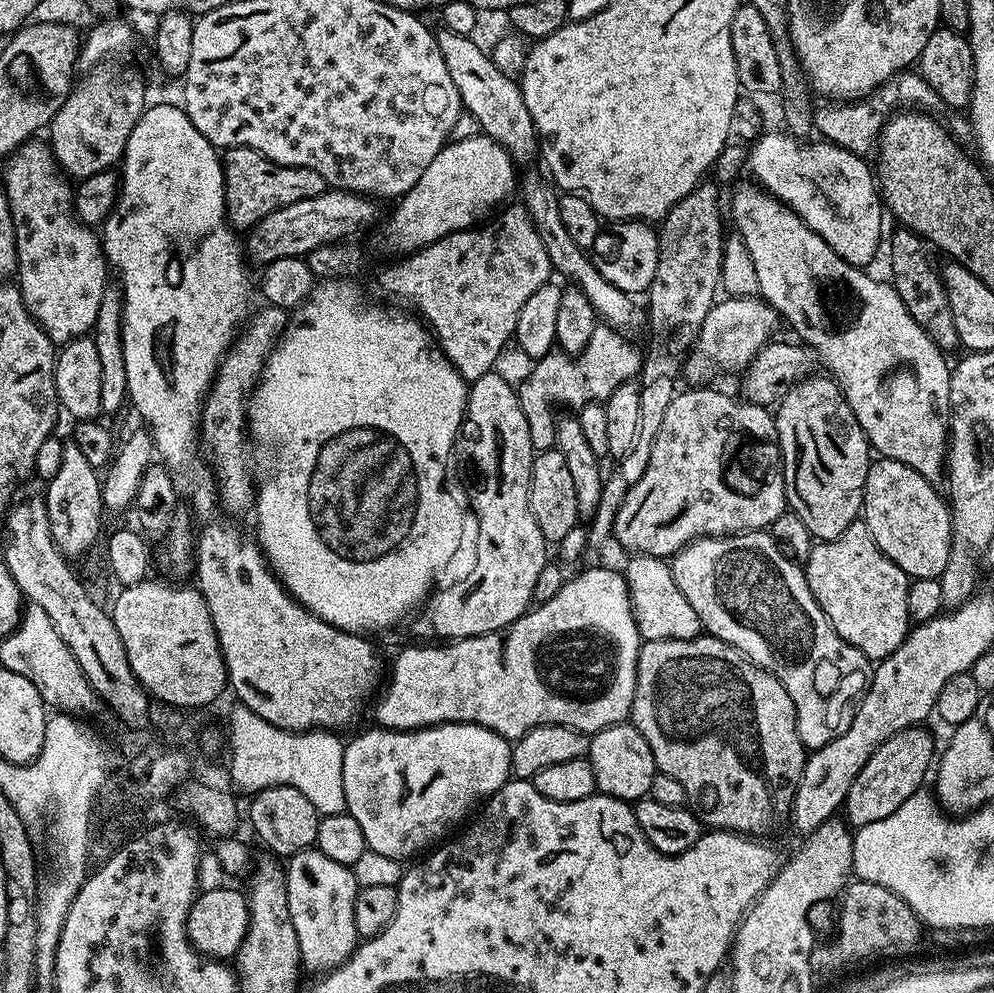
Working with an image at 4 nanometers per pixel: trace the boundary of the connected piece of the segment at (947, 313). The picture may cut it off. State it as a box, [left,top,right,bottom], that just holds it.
[890,226,960,350]

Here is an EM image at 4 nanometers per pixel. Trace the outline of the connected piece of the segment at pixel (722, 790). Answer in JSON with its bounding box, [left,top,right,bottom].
[630,634,806,838]

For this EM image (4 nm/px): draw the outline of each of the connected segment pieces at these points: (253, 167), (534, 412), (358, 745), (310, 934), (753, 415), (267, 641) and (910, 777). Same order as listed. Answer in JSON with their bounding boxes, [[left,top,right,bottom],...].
[[222,148,326,230],[518,326,642,453],[342,724,512,862],[286,848,358,974],[612,386,786,558],[194,520,380,732],[846,726,934,828]]

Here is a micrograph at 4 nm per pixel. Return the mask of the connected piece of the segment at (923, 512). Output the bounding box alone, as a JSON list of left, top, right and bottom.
[862,458,952,578]

